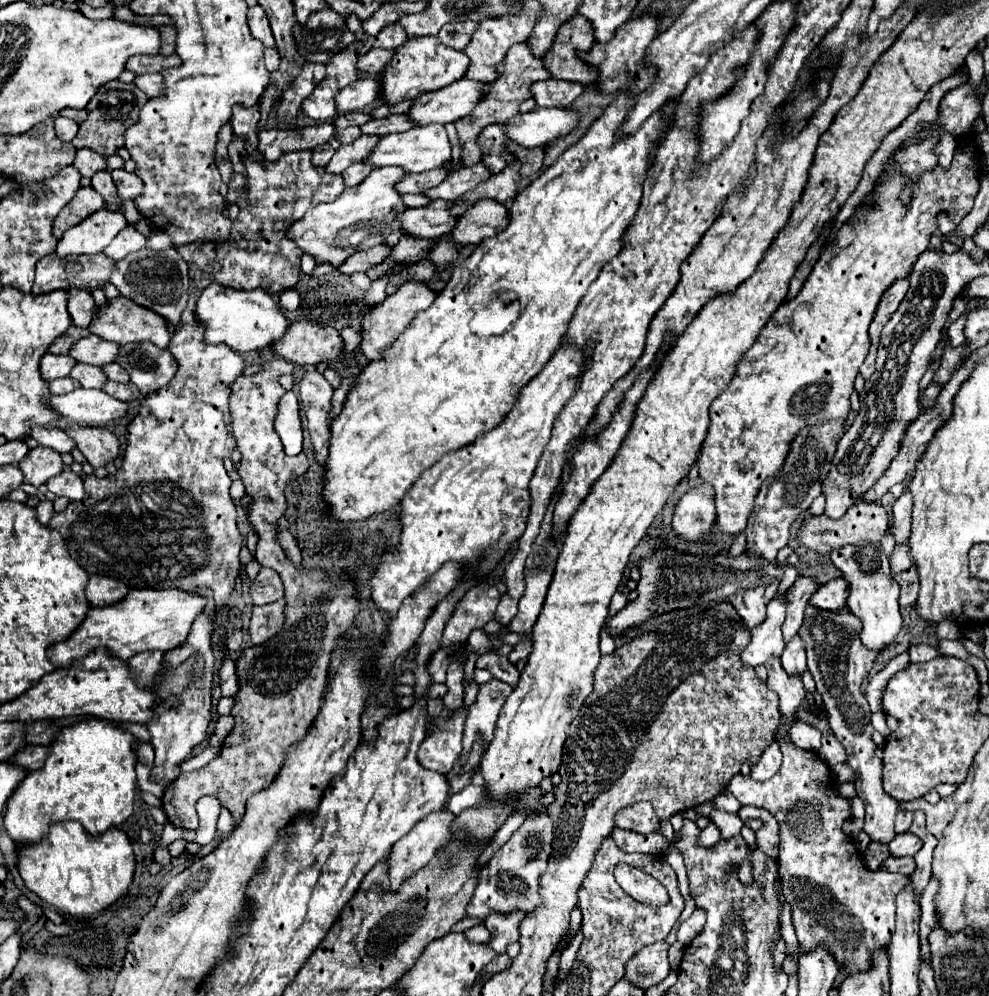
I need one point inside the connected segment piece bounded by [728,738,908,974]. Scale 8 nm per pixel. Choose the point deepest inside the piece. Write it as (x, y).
(835, 901)

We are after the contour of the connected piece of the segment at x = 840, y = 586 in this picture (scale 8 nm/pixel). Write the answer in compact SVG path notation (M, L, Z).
M834 578L818 588L818 592L810 598L810 604L820 610L840 612L848 600L848 584L844 578Z

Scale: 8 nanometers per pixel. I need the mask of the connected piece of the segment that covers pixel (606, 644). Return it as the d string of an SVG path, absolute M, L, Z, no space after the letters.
M608 622L604 625L600 633L600 650L602 654L610 654L612 650L616 650L616 644L614 644L614 638L608 633Z

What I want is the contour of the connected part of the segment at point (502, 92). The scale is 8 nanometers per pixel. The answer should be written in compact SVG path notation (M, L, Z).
M524 42L522 44L514 44L508 50L508 54L504 56L504 62L498 66L498 72L500 72L498 80L490 82L488 92L484 94L484 100L474 108L474 112L470 112L468 116L464 116L464 118L460 118L460 120L454 122L456 132L458 132L458 138L460 138L460 148L462 148L460 162L462 162L464 168L466 166L474 166L474 164L480 162L480 148L476 144L476 138L482 132L482 128L486 128L488 124L502 124L502 122L514 118L518 114L518 106L524 100L532 98L532 94L528 92L530 84L548 78L548 72L542 66L542 60L536 60L530 54L530 50L528 50L528 46Z

